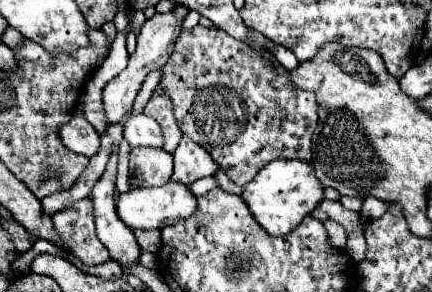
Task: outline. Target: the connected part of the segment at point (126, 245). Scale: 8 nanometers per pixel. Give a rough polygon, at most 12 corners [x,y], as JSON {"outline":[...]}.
{"outline":[[117,146],[91,190],[99,240],[121,266],[141,248],[115,212]]}

